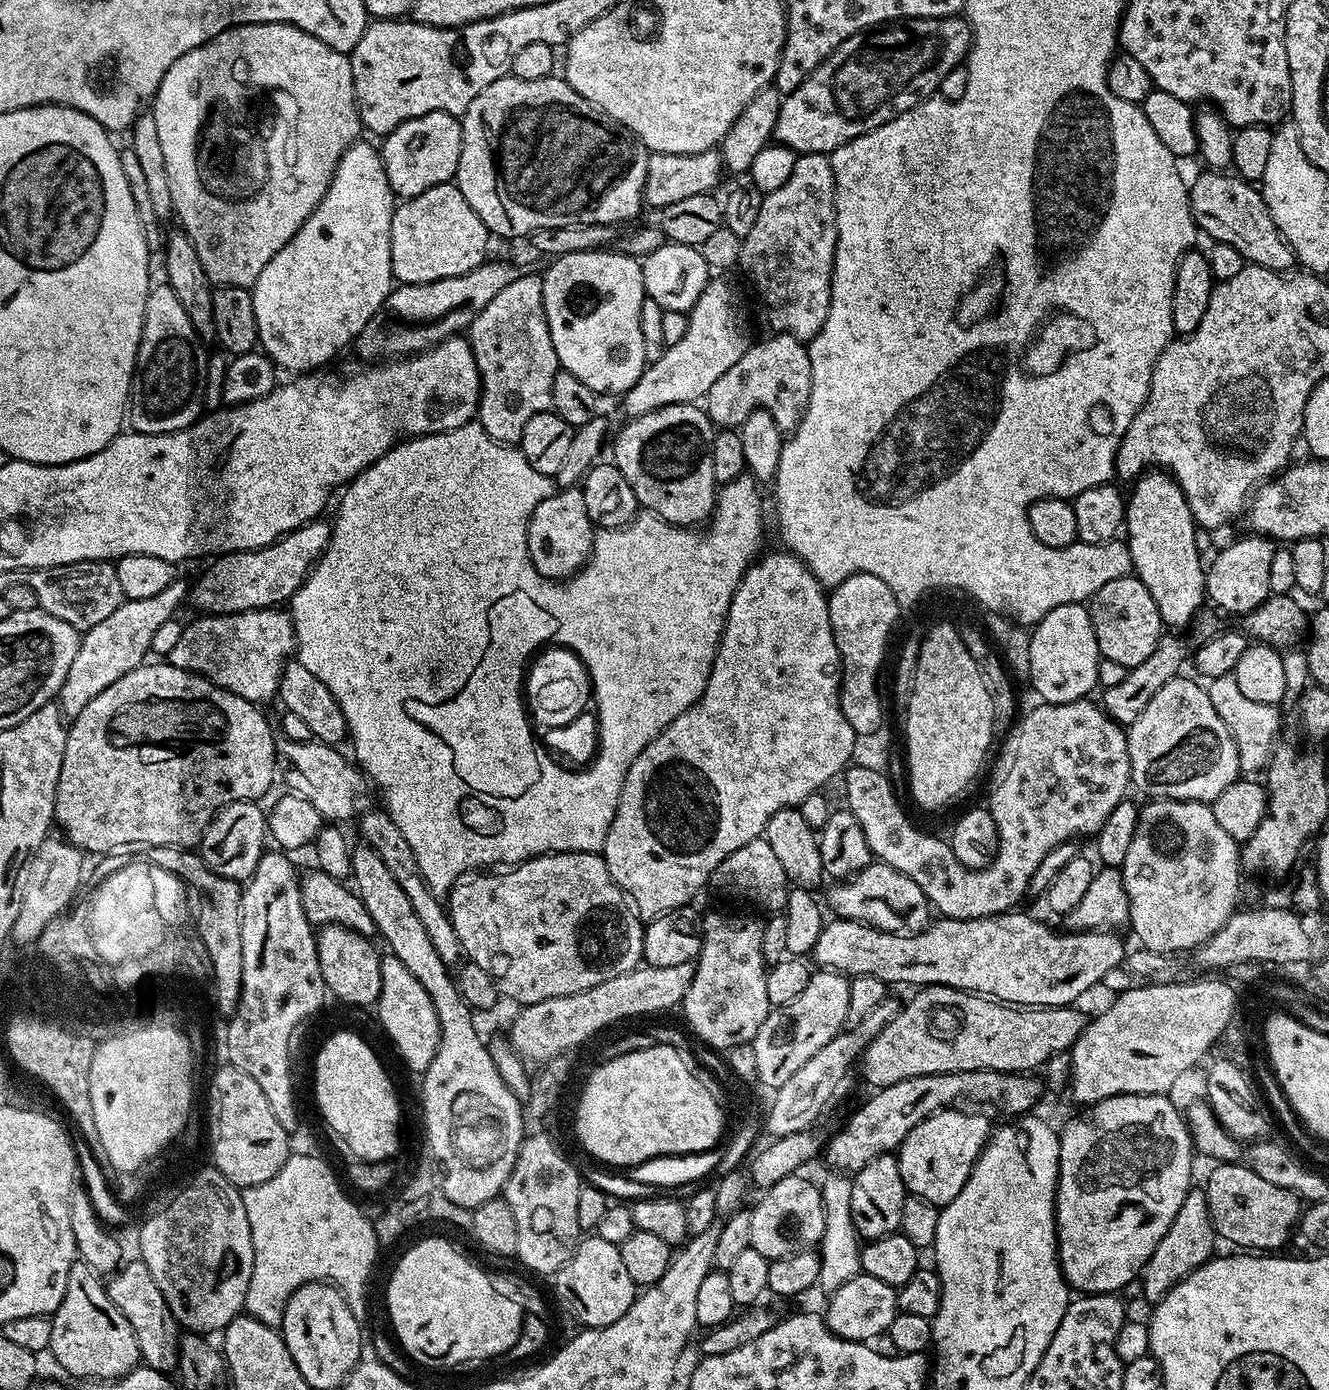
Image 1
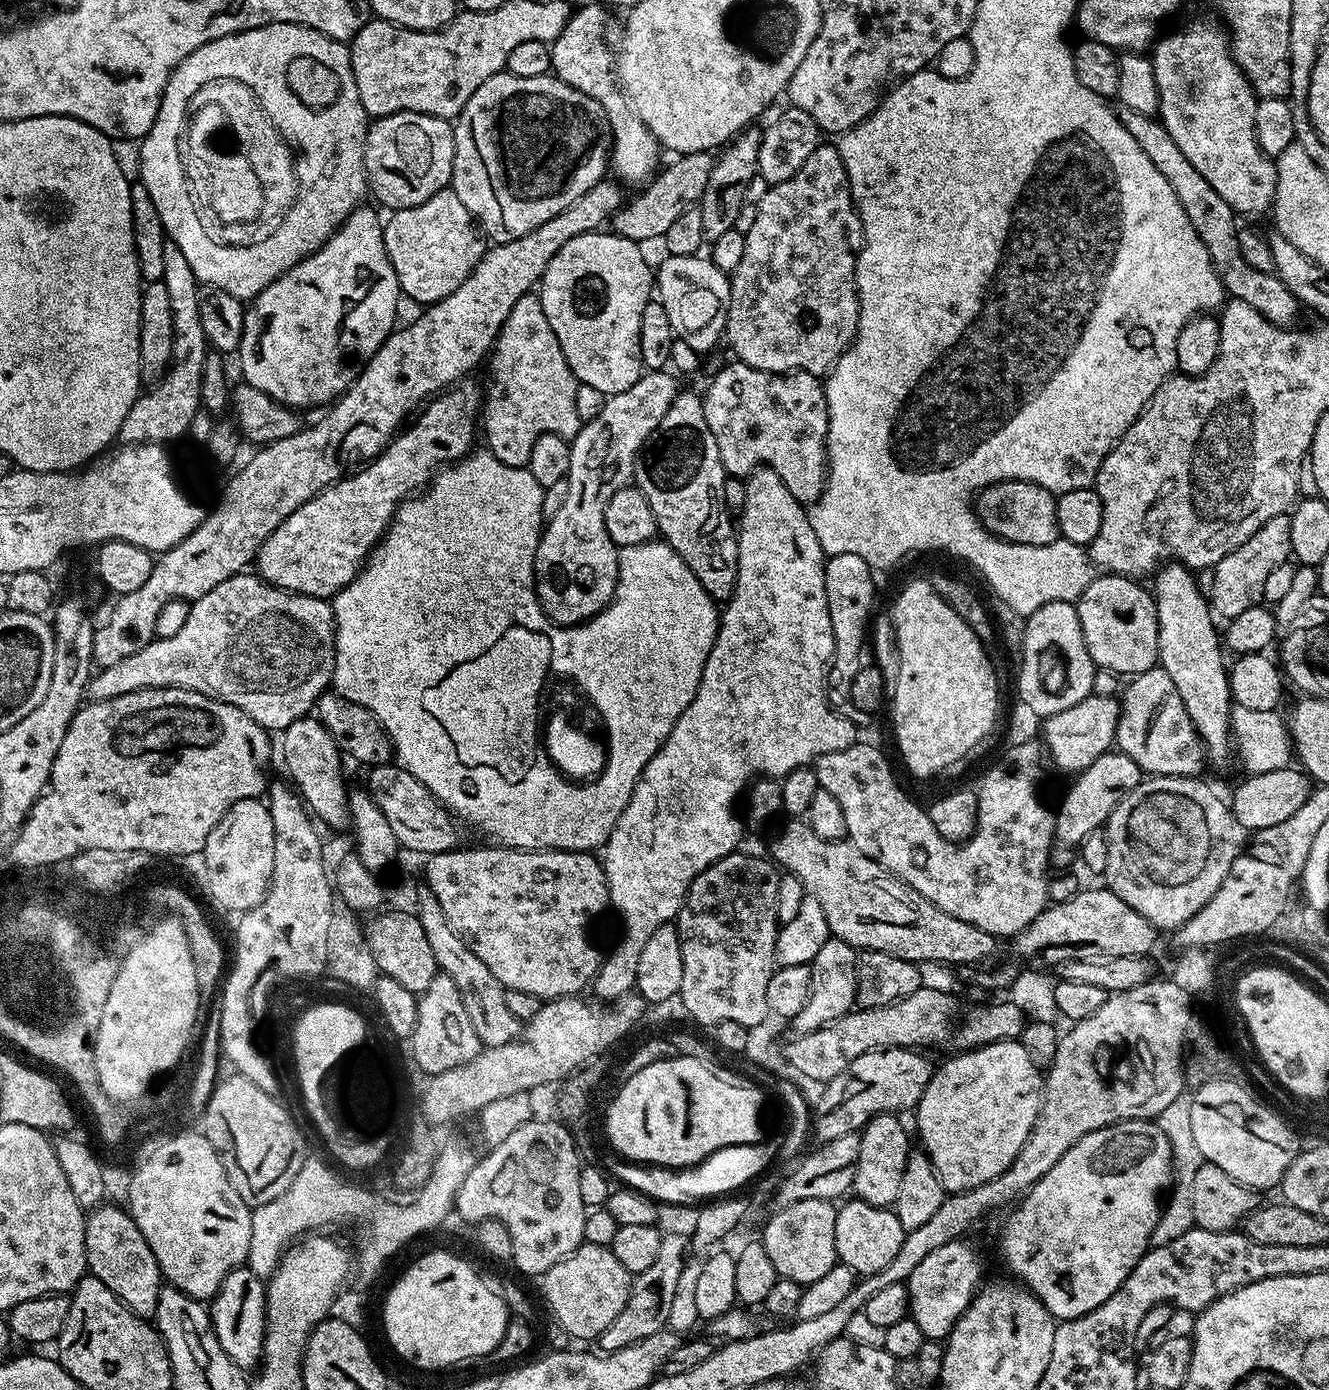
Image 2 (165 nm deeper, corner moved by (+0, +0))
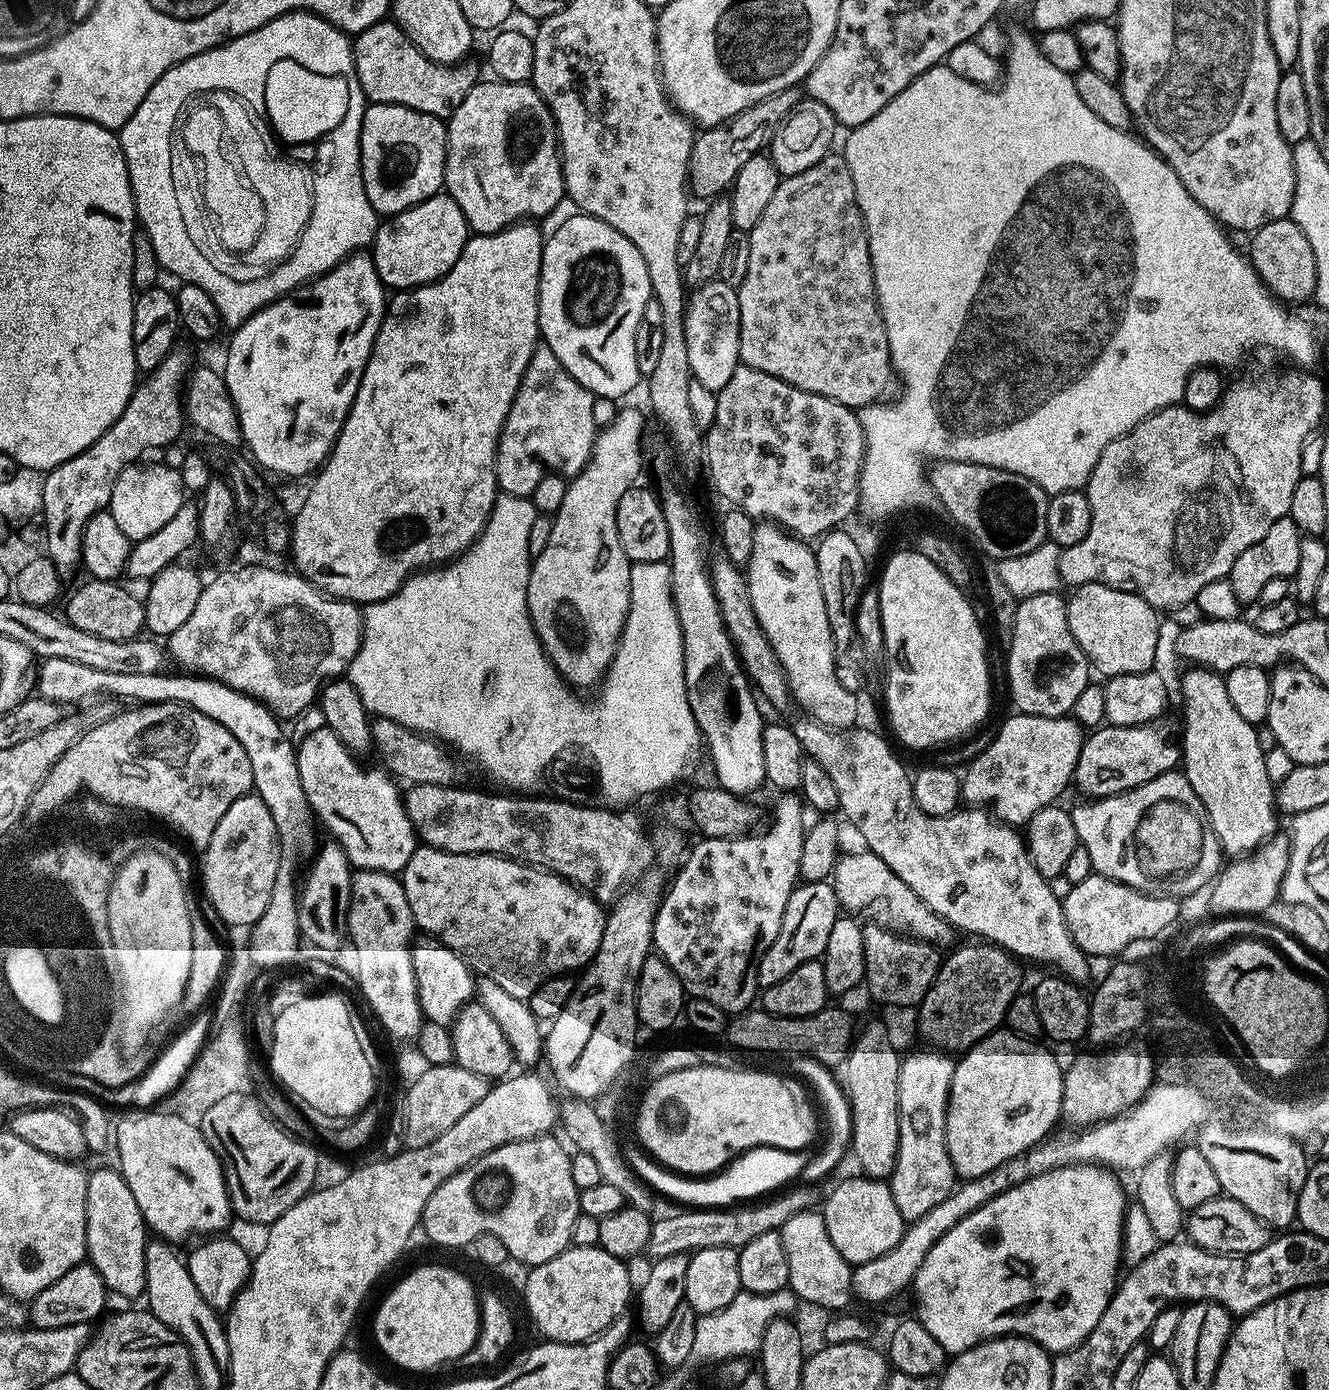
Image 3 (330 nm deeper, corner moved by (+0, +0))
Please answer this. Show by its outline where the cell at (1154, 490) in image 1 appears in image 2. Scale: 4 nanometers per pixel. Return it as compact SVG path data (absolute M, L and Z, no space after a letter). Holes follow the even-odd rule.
M1168 562L1155 573L1154 579L1156 579L1154 599L1158 614L1158 646L1160 647L1159 667L1164 668L1166 674L1170 674L1178 695L1182 697L1182 706L1186 706L1186 714L1190 714L1190 722L1194 722L1200 740L1204 743L1207 759L1211 763L1213 760L1216 764L1224 764L1228 760L1228 755L1231 757L1234 752L1230 716L1233 703L1232 691L1228 685L1228 670L1223 668L1221 661L1224 648L1217 621L1210 611L1209 601L1199 590L1193 569L1185 568L1179 562Z

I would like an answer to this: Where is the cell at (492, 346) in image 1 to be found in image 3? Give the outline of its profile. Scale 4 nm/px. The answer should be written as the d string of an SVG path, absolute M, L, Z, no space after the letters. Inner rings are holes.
M543 342L537 344L534 354L530 358L530 366L526 366L526 374L518 386L518 394L510 406L510 414L506 414L506 422L504 423L502 434L500 435L500 443L496 446L496 483L499 491L505 496L531 497L532 491L538 486L538 482L542 482L542 478L546 478L550 474L571 478L580 473L586 466L586 462L592 456L594 442L596 441L596 433L598 431L598 428L594 424L593 407L594 397L592 393L589 392L587 388L580 385L580 383L562 366L562 362L558 362L554 350L550 350L548 345Z

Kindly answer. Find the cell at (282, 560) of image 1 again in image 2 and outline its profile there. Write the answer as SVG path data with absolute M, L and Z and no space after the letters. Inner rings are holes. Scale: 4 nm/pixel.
M468 383L427 401L423 411L388 443L381 456L298 506L262 542L254 561L255 575L275 588L303 596L331 598L339 594L360 573L372 549L384 539L401 500L423 489L441 466L469 455L472 435L478 432L482 396L478 388L476 392L475 386Z

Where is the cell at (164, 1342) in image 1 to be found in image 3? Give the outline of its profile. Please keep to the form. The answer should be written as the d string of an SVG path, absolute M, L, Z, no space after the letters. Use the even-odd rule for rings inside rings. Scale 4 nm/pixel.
M115 1167L91 1169L88 1172L88 1181L83 1184L83 1187L86 1190L87 1259L104 1275L109 1293L116 1295L117 1292L128 1300L134 1299L135 1296L143 1297L146 1286L146 1246L150 1239L150 1232L142 1218L142 1210L138 1202L134 1202L134 1194L130 1194L130 1186L126 1178Z

